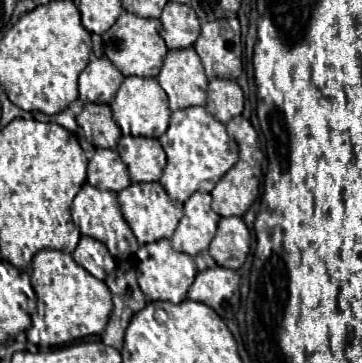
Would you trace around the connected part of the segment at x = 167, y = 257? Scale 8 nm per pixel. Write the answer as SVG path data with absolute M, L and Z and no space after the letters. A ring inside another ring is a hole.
M159 239L147 245L141 245L137 251L139 267L137 267L137 281L141 291L145 293L147 301L171 301L181 303L187 297L187 289L195 281L197 269L193 263L193 257L187 253L173 251L169 239Z

